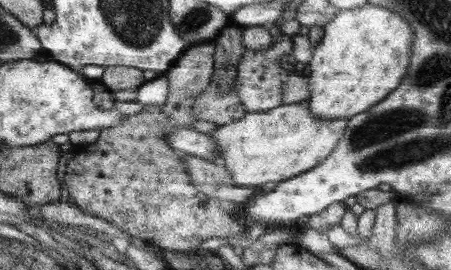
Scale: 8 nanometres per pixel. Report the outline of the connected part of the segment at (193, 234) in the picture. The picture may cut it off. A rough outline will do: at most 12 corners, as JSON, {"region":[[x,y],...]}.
{"region":[[215,44],[143,106],[76,149],[74,204],[157,250],[245,237],[165,138],[197,121]]}

